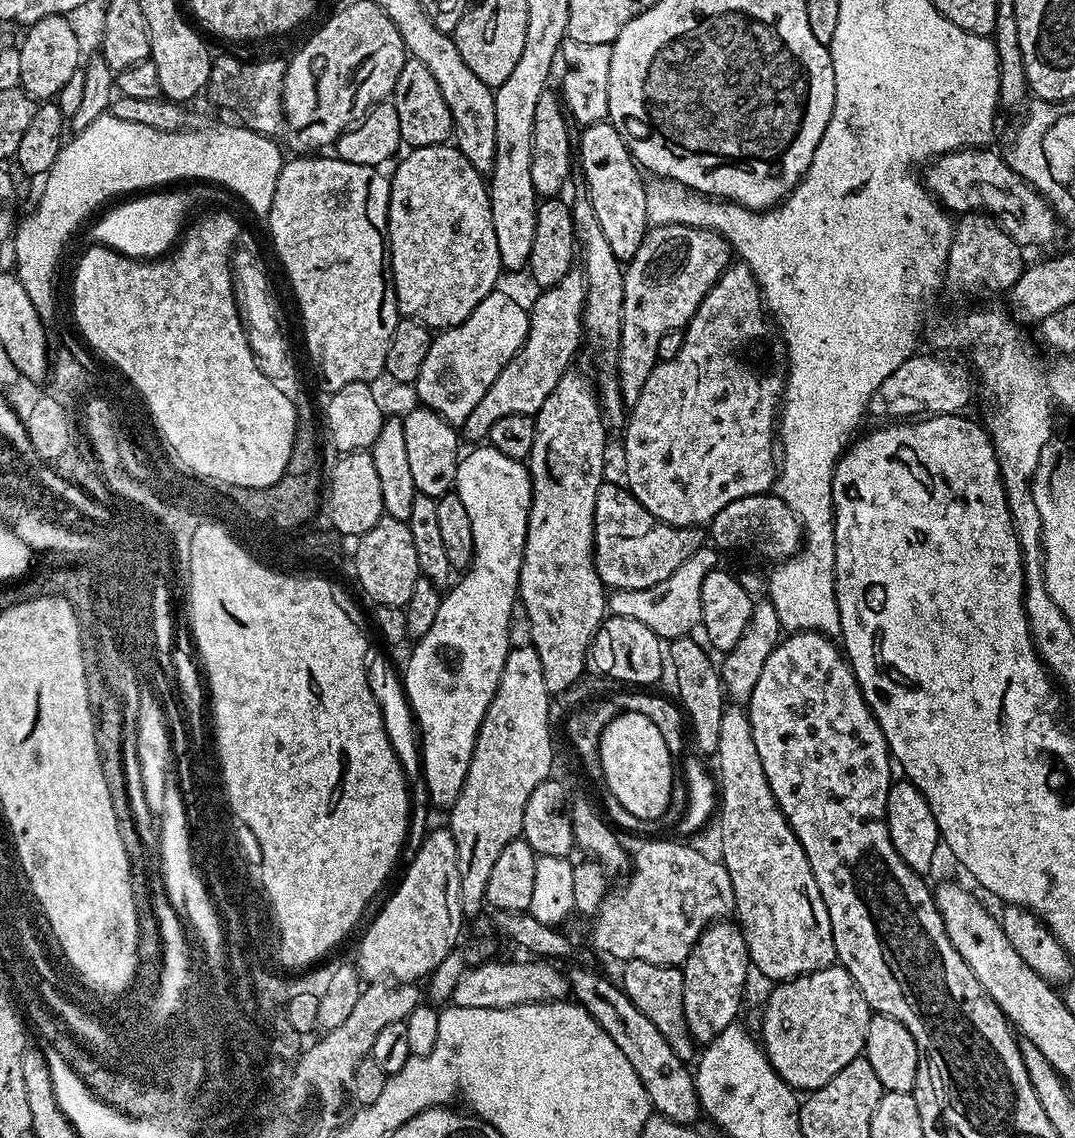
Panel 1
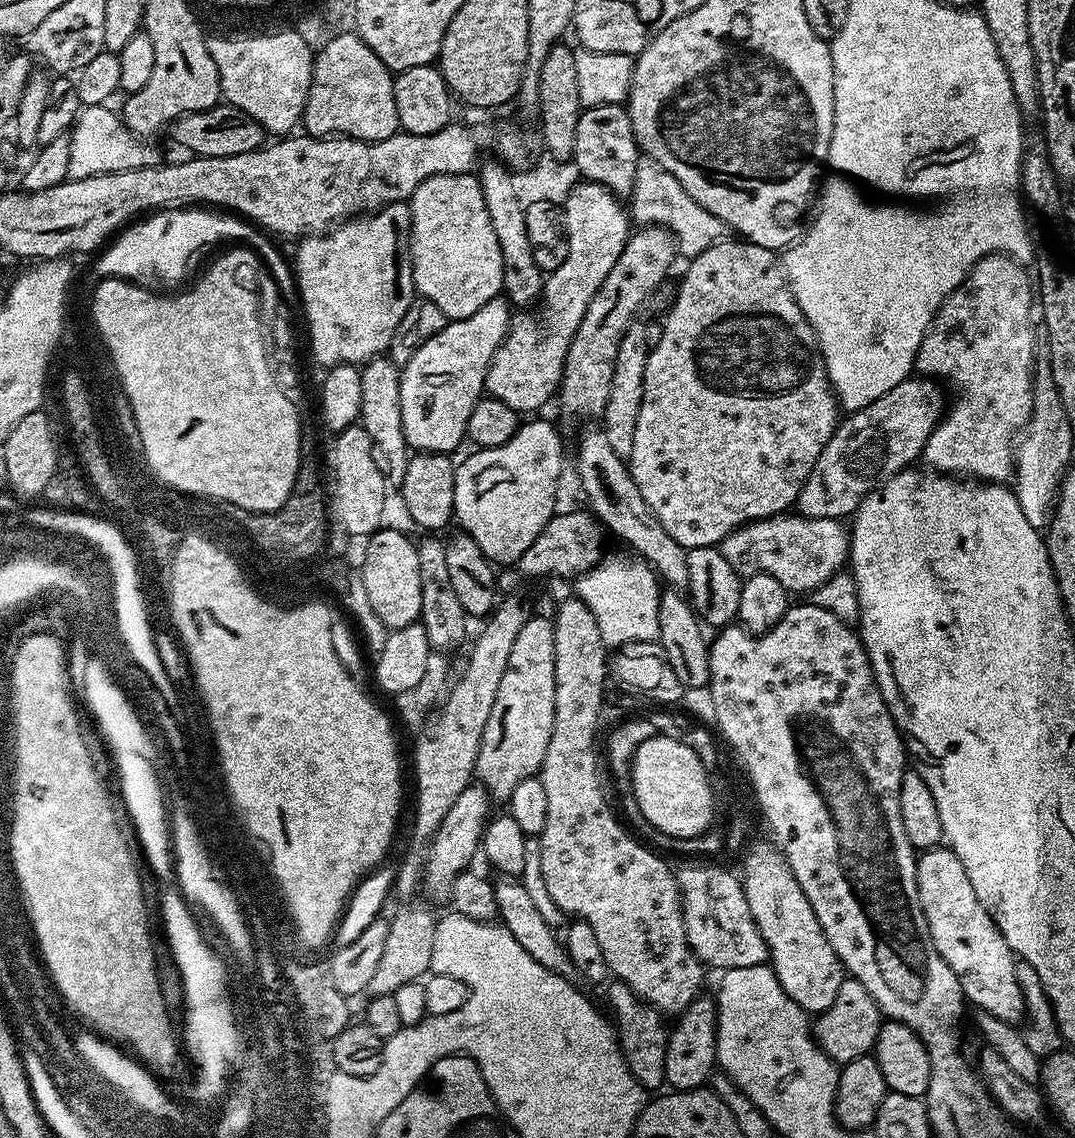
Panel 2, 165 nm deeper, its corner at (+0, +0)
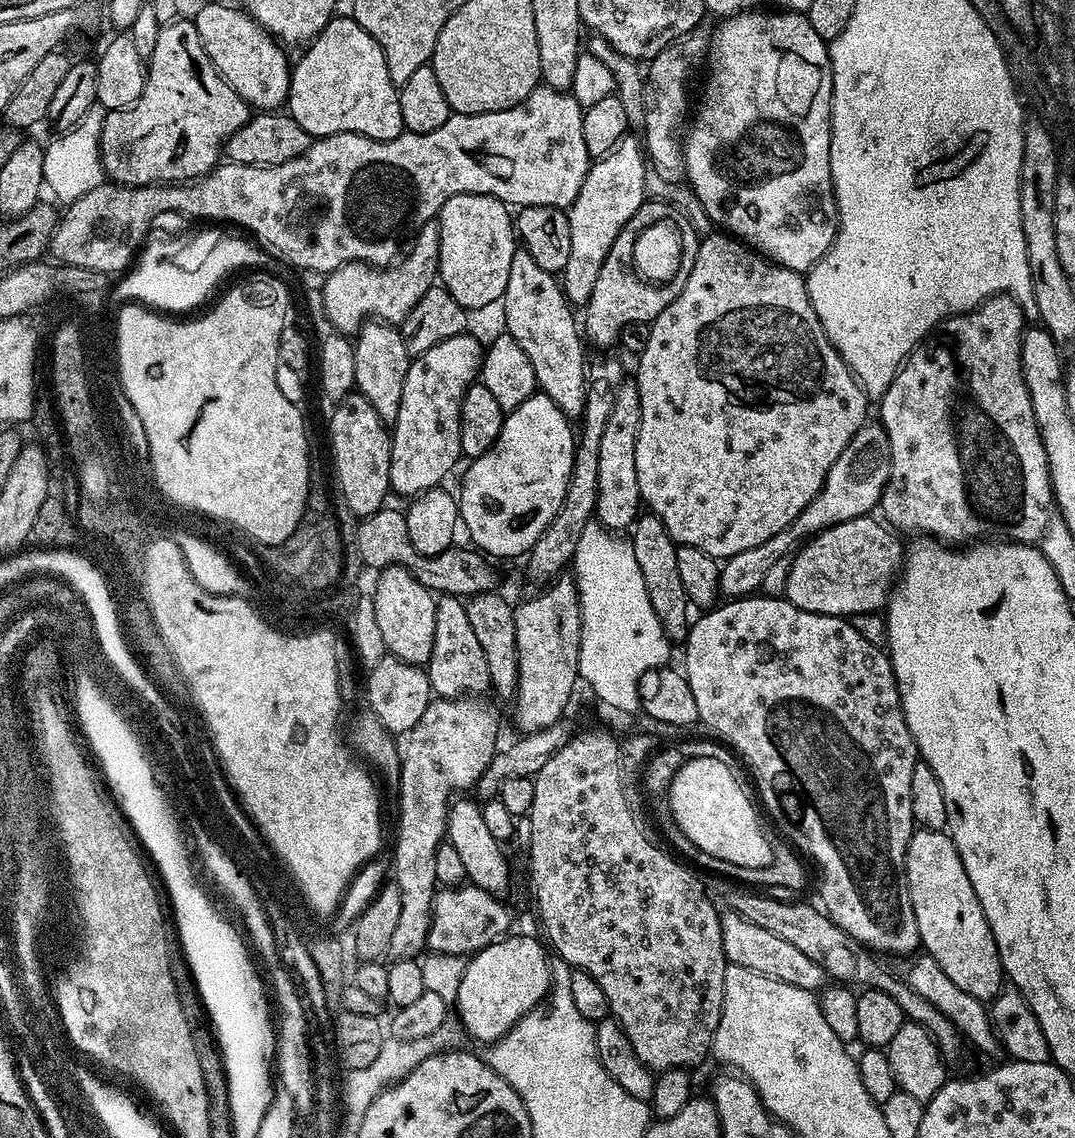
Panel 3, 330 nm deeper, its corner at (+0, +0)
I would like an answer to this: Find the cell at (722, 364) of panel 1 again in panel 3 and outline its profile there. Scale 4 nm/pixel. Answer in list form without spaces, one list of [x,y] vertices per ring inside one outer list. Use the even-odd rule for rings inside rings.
[[[720,230],[714,232],[701,239],[690,278],[686,278],[686,286],[682,286],[678,298],[674,298],[674,302],[670,302],[670,306],[666,306],[666,310],[651,321],[650,342],[646,342],[646,350],[638,354],[640,365],[636,368],[634,383],[642,402],[642,418],[634,450],[634,466],[638,466],[641,501],[647,511],[662,518],[677,545],[694,546],[708,556],[727,558],[766,542],[779,531],[785,531],[802,514],[802,510],[810,506],[823,490],[830,468],[834,462],[838,462],[838,454],[846,450],[850,438],[854,438],[854,434],[869,419],[870,400],[864,395],[863,388],[846,366],[838,349],[830,342],[818,314],[814,314],[814,306],[808,301],[805,277],[783,268],[781,264],[772,263],[755,248],[745,244],[743,239]]]

